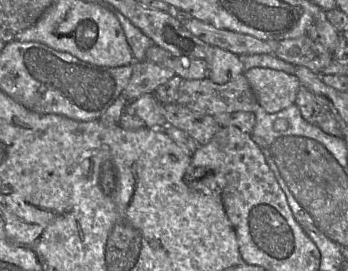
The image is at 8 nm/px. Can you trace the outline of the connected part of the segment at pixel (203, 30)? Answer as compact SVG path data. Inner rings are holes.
M193 17L182 20L181 23L186 30L208 45L217 46L238 56L274 54L279 46L278 41L260 40L248 34L217 28Z

